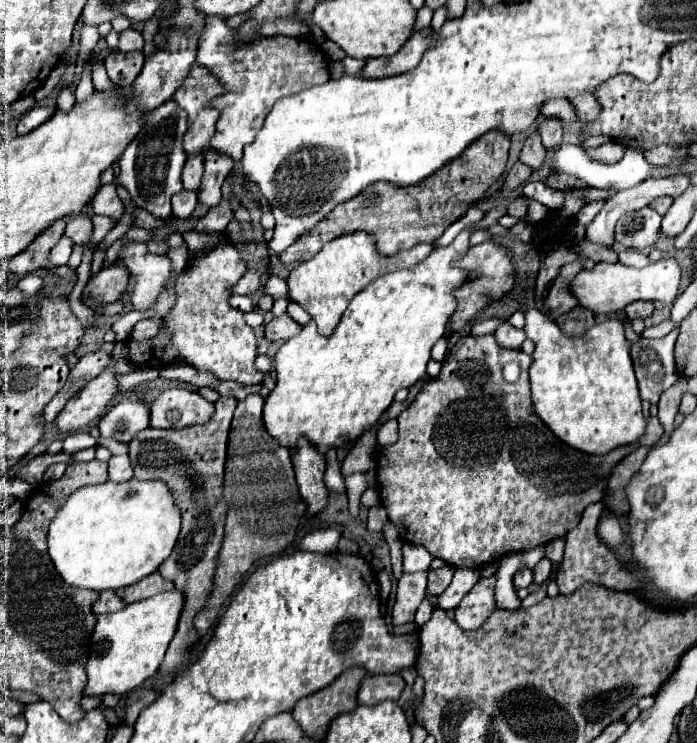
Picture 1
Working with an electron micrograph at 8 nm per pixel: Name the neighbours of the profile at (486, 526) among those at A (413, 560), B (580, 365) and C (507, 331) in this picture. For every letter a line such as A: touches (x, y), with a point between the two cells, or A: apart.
A: touches (421, 546)
B: touches (562, 440)
C: touches (502, 346)

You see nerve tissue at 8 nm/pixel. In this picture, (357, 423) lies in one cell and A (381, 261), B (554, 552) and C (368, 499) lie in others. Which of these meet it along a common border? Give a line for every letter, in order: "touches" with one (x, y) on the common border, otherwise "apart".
A: touches (361, 290)
B: apart
C: apart

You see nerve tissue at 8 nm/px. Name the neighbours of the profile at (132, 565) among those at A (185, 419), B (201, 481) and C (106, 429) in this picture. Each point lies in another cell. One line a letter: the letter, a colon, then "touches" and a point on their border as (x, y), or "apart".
A: apart
B: touches (176, 507)
C: apart

